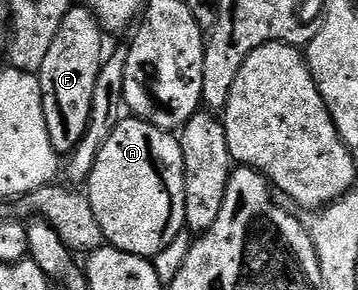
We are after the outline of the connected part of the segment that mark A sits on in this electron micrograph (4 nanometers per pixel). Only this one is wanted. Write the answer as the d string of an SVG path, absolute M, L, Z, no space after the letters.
M133 115L127 118L127 121L119 120L111 128L108 139L96 155L90 178L84 183L84 192L92 205L92 215L100 225L107 246L137 257L154 259L162 249L162 240L170 229L170 220L174 213L176 217L176 210L182 204L185 165L181 143L173 132L156 127L151 121L141 121Z

